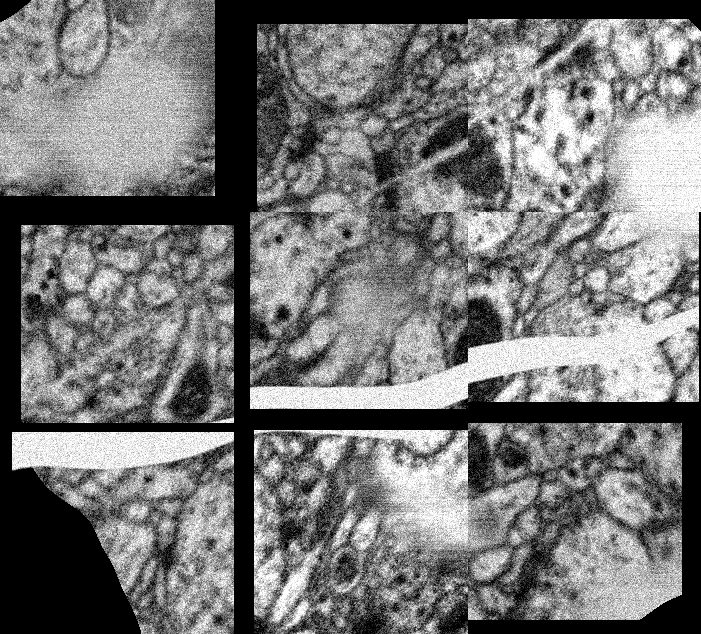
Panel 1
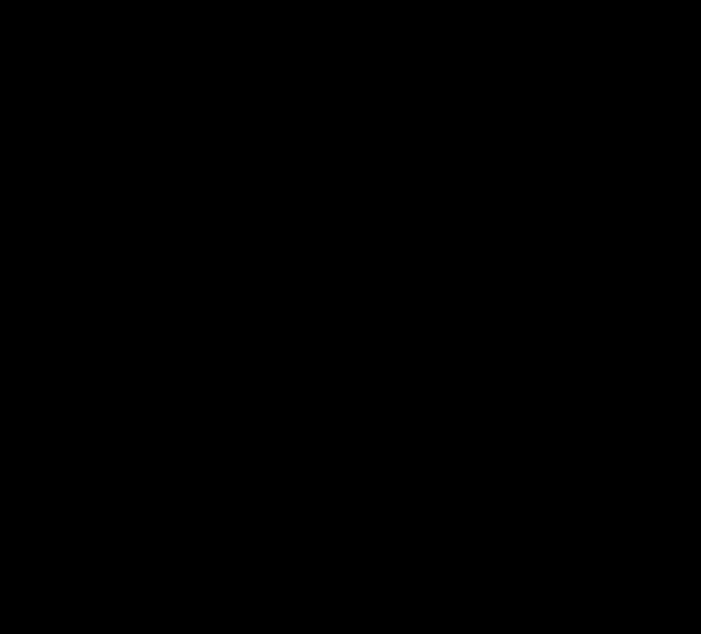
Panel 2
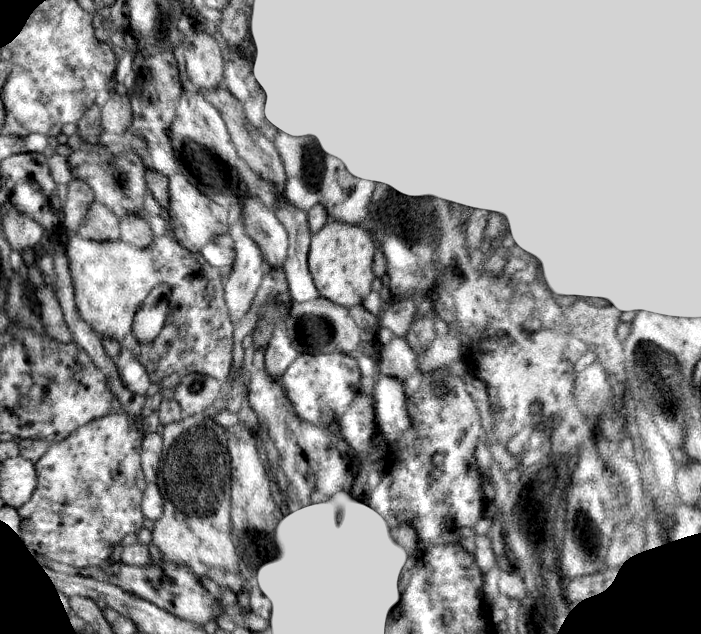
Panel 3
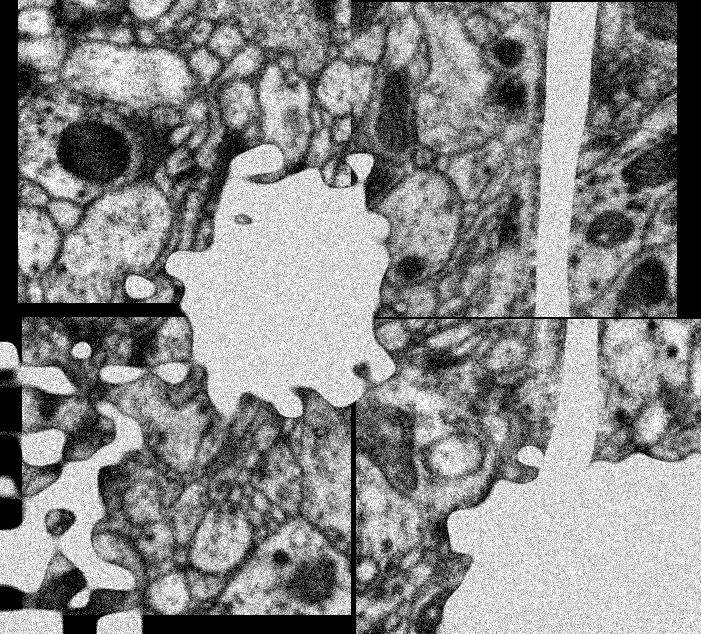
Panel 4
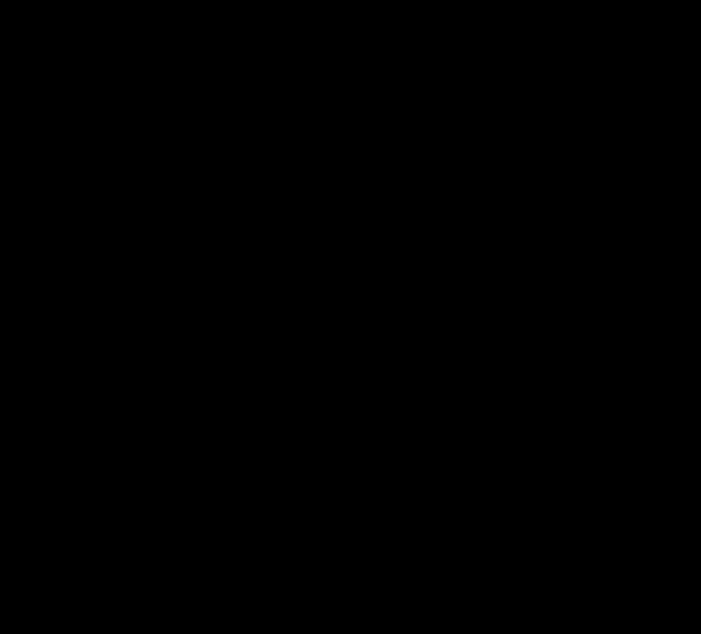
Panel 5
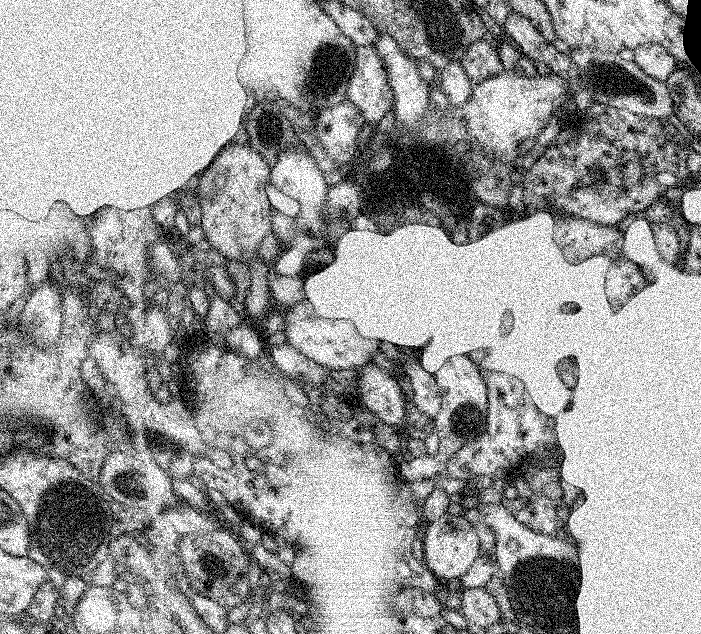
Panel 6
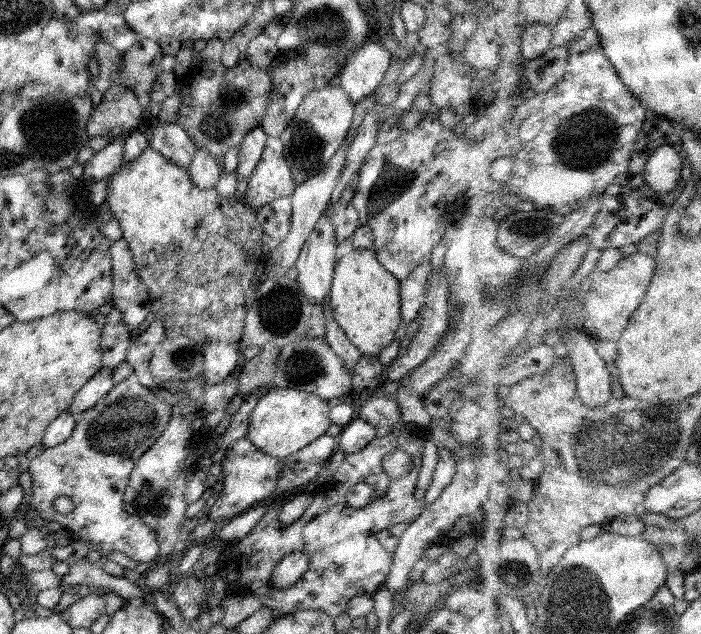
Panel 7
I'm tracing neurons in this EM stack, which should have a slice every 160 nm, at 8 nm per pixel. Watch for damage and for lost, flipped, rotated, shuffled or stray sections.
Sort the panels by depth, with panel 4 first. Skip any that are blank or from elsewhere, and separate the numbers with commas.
4, 6, 7, 3, 1

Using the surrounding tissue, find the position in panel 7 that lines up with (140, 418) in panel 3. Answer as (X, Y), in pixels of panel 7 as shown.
(109, 347)

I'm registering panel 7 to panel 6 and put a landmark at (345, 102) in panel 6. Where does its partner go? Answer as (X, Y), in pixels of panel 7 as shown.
(286, 196)

